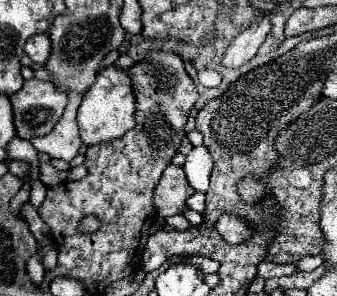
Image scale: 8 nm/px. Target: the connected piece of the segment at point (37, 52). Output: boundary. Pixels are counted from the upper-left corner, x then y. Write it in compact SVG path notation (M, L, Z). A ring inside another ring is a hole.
M37 34L37 36L29 38L29 42L25 44L25 52L33 62L43 66L51 56L51 38L49 38L49 34Z

